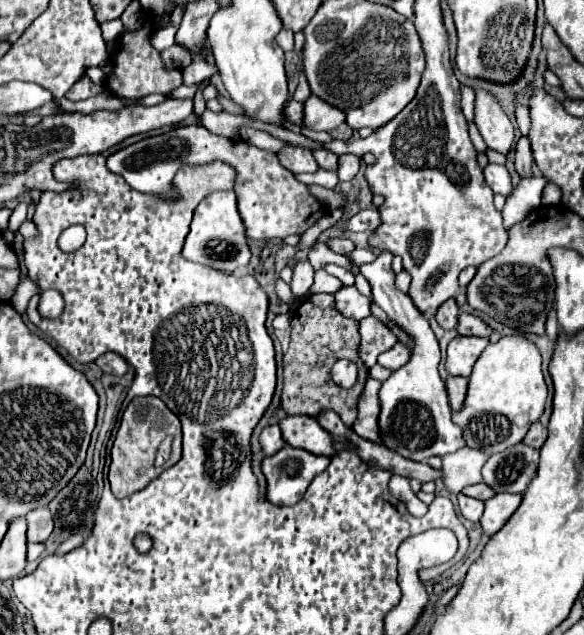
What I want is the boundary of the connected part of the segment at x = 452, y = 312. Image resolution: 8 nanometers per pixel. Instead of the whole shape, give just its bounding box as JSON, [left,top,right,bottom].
[435,298,459,330]

